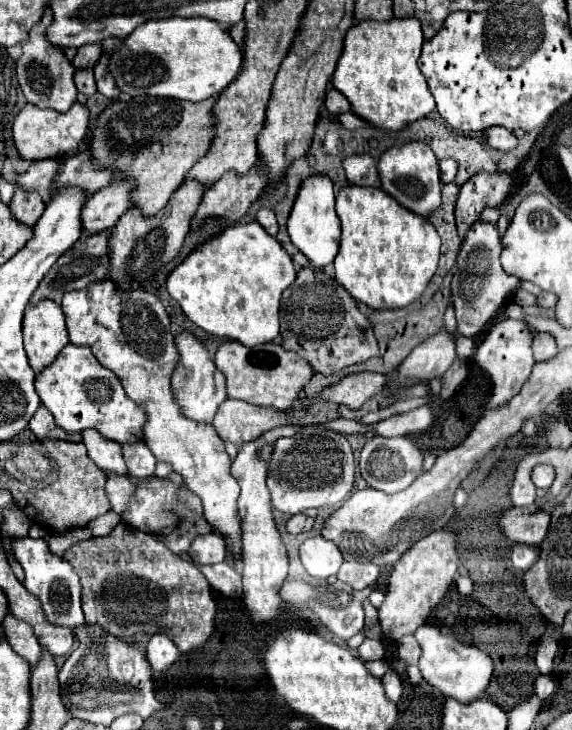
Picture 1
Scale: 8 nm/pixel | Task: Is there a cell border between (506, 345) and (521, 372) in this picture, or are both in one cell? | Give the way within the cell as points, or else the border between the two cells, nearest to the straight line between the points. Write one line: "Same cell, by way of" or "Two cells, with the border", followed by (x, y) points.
Same cell, by way of (511, 358)

